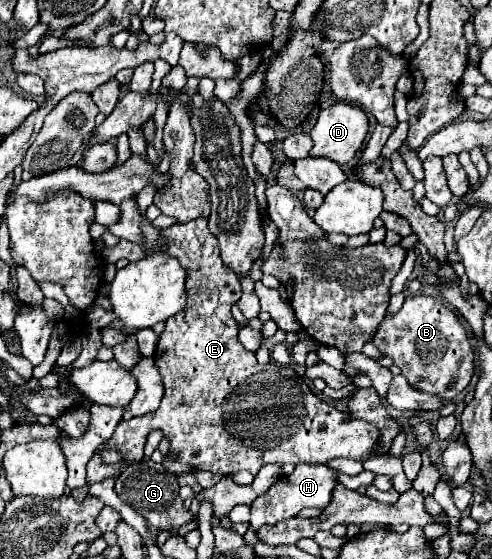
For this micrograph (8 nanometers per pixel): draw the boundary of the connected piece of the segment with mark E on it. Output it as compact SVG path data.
M142 214L140 230L144 236L142 248L146 256L152 256L156 252L170 254L186 270L188 300L182 312L166 320L166 328L158 336L154 362L164 382L164 398L160 402L160 408L152 414L122 420L116 426L116 432L102 446L102 450L116 450L118 454L122 454L122 460L106 464L102 460L102 450L94 452L94 456L88 462L88 484L102 482L110 476L116 476L124 466L140 463L144 456L146 436L150 430L156 428L162 430L164 436L170 440L170 454L176 454L176 458L182 464L188 464L194 470L208 470L220 476L232 476L242 470L248 470L256 476L264 464L270 463L296 466L300 463L330 462L334 458L366 460L378 452L378 426L362 418L352 418L348 412L340 412L322 398L318 398L304 382L304 378L296 374L294 366L254 364L254 354L238 342L238 326L230 314L230 306L242 296L240 282L230 268L224 268L220 248L216 246L216 238L208 230L208 222L204 218L196 218L188 224L172 224L170 228L154 228L152 222Z

